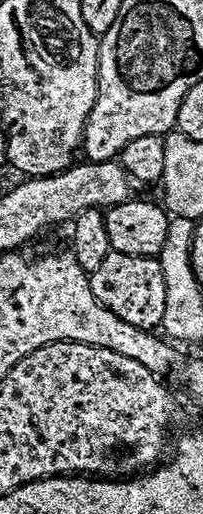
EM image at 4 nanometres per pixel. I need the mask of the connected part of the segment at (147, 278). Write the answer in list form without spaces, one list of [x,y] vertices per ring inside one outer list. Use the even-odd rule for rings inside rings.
[[[110,251],[103,263],[99,263],[99,267],[95,267],[95,271],[89,274],[89,286],[103,307],[115,311],[115,315],[131,323],[131,327],[153,331],[160,326],[167,291],[164,287],[163,267],[156,256],[144,257]]]

